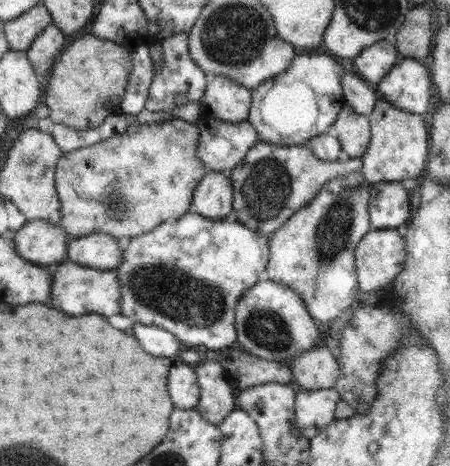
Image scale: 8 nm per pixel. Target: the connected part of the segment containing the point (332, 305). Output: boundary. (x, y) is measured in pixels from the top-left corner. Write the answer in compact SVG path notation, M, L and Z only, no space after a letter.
M350 172L342 178L334 178L318 190L316 198L310 200L308 206L295 211L278 230L269 236L270 254L265 278L289 287L298 294L304 302L306 311L316 323L332 322L356 300L359 283L354 264L354 252L358 242L372 229L369 218L369 186L361 172Z

